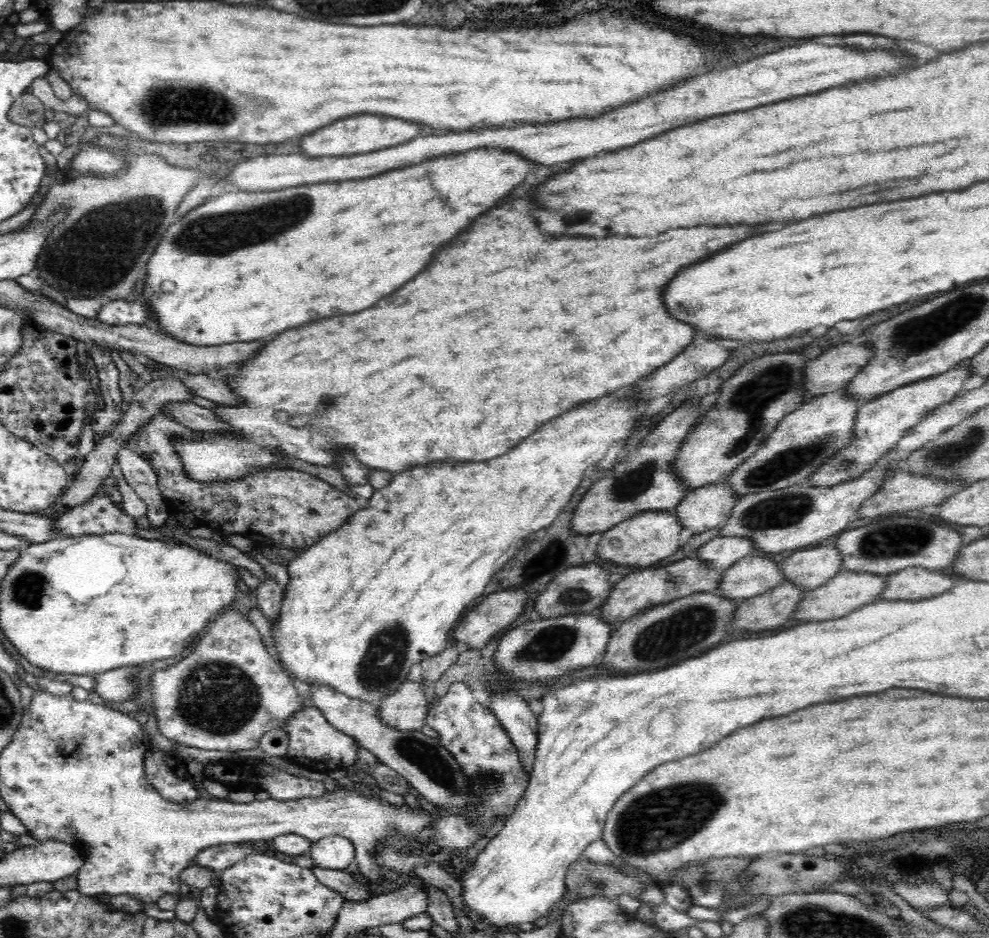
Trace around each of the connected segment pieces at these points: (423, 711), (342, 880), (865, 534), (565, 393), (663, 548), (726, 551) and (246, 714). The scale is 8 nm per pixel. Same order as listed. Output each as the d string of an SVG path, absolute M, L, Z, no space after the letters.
M424 681L402 683L378 704L380 720L396 730L421 730L431 706L424 695Z
M317 864L311 870L322 884L338 892L346 902L364 902L375 897L370 888L343 870L320 868Z
M924 512L882 517L862 528L839 533L833 542L842 555L843 570L884 576L916 566L926 570L947 570L964 546L955 526L940 523Z
M532 196L518 198L512 202L506 202L502 208L490 210L488 214L480 216L476 222L472 222L472 230L462 232L460 238L456 238L448 248L442 248L434 254L432 264L418 274L418 278L406 282L400 286L394 294L382 298L376 306L362 310L358 314L342 314L336 318L324 318L318 322L308 322L306 326L298 326L294 330L282 332L276 340L266 344L264 350L250 362L244 362L240 366L238 374L228 376L226 385L234 390L238 396L246 400L242 408L226 408L215 404L214 413L220 419L226 420L236 428L234 436L228 436L228 440L220 438L222 442L216 442L210 432L198 432L200 438L206 438L202 442L198 440L174 440L174 449L180 455L180 461L184 463L184 471L188 477L204 483L217 483L216 480L236 480L250 470L258 466L278 464L280 456L274 448L280 452L306 460L310 464L331 466L337 468L337 462L332 458L334 448L348 448L356 454L356 458L372 468L382 470L394 470L402 472L408 470L408 464L430 464L434 460L454 458L454 460L490 460L500 454L506 454L512 446L516 446L520 440L530 436L536 428L540 428L544 422L564 414L566 410L572 410L578 406L578 402L592 400L606 396L614 392L620 386L632 384L632 380L642 378L656 368L670 362L676 354L680 354L692 340L696 338L696 330L670 314L666 314L664 306L664 288L666 284L682 272L686 266L694 262L706 260L706 256L716 254L718 250L728 248L730 244L742 242L746 238L752 238L758 234L756 226L750 224L738 224L738 226L694 226L694 228L674 228L658 236L650 238L638 238L638 236L608 236L608 238L550 238L538 232L534 222L534 210L538 206L534 204Z
M676 510L641 513L604 532L597 544L596 555L621 567L650 568L678 552L685 537Z
M718 536L698 550L697 558L714 570L725 571L745 557L756 554L753 542L739 536Z
M232 608L222 609L216 613L212 620L208 622L208 632L206 635L200 638L200 644L197 644L194 648L194 652L190 656L186 656L182 662L178 662L171 665L168 670L157 670L151 676L150 692L152 694L152 703L147 703L150 706L147 712L153 712L157 720L158 730L160 734L166 736L166 738L175 740L179 744L186 746L194 746L196 748L202 748L202 750L252 750L252 748L258 748L259 740L266 732L272 732L274 728L283 728L282 721L297 713L302 708L302 699L297 688L293 685L293 682L289 679L288 672L284 671L283 667L278 664L274 657L267 651L265 644L263 643L262 635L254 627L254 624L240 614L240 611L236 612Z

